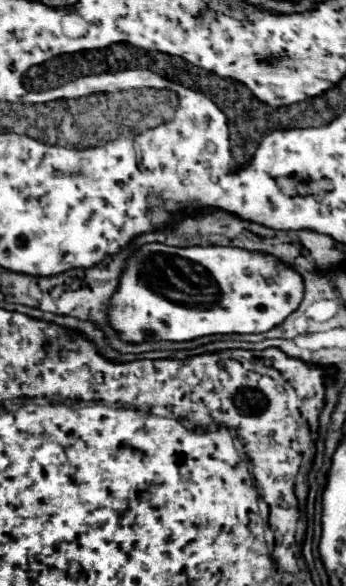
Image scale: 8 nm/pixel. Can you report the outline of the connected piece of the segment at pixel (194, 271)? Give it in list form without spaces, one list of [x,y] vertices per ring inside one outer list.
[[[146,243],[128,259],[120,285],[106,307],[108,325],[126,343],[146,341],[192,341],[204,335],[228,333],[264,333],[280,325],[298,309],[304,293],[302,277],[264,253],[250,253],[236,247],[168,247],[164,243]]]

